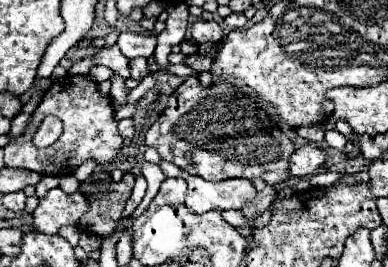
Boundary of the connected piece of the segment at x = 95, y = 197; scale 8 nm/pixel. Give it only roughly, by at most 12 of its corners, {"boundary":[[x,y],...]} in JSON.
{"boundary":[[82,182],[90,210],[80,218],[84,232],[112,236],[134,188],[120,182]]}

